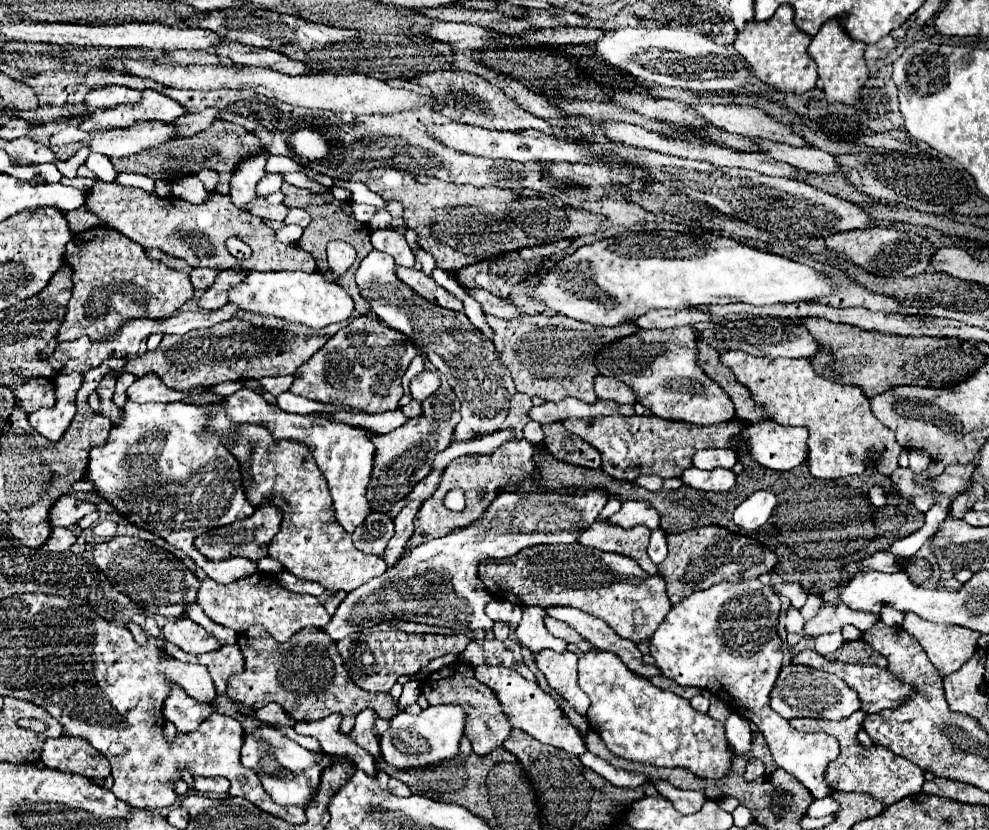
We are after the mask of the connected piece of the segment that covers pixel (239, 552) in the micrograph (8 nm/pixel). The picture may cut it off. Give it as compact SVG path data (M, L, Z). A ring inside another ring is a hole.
M264 504L264 508L256 508L256 512L242 522L234 522L228 526L220 526L216 530L202 532L194 540L194 544L196 544L196 550L202 552L202 556L206 556L208 560L214 560L214 562L228 560L234 556L242 556L248 560L260 560L268 552L268 542L280 530L280 520L282 520L282 516L280 516L278 508L272 508L272 504Z

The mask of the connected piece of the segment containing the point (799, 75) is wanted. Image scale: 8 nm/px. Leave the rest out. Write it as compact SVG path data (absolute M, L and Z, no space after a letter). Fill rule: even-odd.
M780 6L776 14L766 22L748 22L742 32L738 32L734 48L750 64L752 74L774 86L782 94L804 94L816 86L818 72L816 64L808 56L806 48L812 38L798 32L794 26L794 10L790 6Z

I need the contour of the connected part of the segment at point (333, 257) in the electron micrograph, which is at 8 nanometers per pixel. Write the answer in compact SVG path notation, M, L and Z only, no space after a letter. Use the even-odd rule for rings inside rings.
M334 240L328 244L328 264L330 264L330 272L324 274L326 280L336 280L336 276L344 274L356 258L356 250L340 240Z

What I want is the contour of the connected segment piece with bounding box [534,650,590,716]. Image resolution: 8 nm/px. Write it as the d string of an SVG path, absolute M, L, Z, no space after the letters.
M542 650L534 658L536 658L536 666L544 672L548 686L568 704L572 704L572 708L580 716L586 716L590 700L578 686L578 668L576 668L578 656L568 650L560 654L552 650Z

